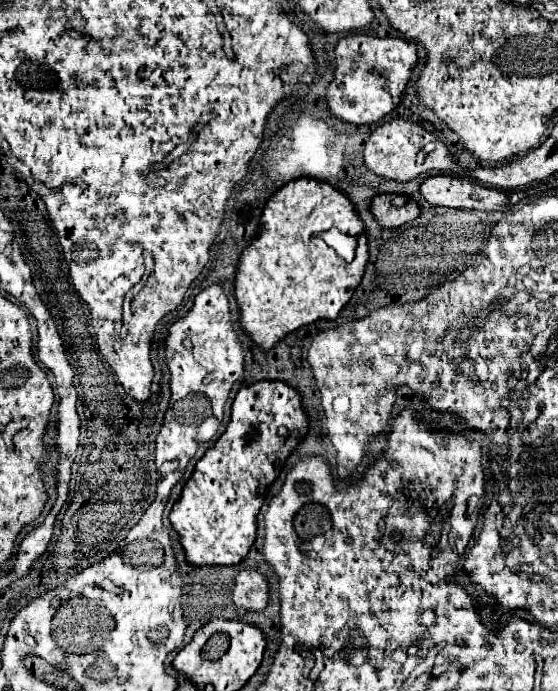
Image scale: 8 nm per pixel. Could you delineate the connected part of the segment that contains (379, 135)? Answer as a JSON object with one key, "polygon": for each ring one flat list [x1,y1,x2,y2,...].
{"polygon":[[395,118,371,132,371,138,365,146,365,166,377,176,397,182,407,182,417,178,427,170,455,170,455,162,449,154,449,148,437,140,433,134,425,132,419,124]]}

